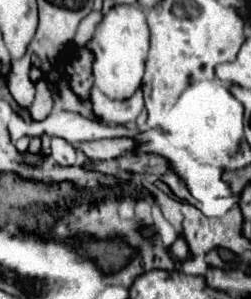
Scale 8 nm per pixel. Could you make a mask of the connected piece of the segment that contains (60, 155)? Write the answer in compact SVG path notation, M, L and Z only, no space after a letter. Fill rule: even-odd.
M51 139L51 157L61 167L71 167L79 163L79 155L75 147L63 139Z

